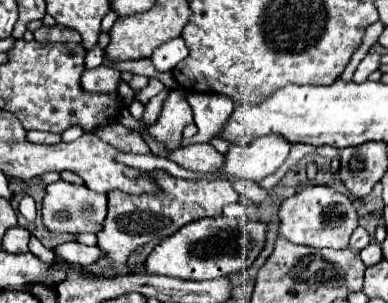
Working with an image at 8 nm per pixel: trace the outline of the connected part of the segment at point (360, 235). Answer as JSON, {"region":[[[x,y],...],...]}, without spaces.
{"region":[[[358,227],[354,233],[352,233],[352,237],[350,237],[350,251],[354,251],[354,253],[358,253],[358,251],[362,251],[366,245],[370,243],[370,235],[368,235],[368,231],[366,229],[362,229],[362,227]]]}

